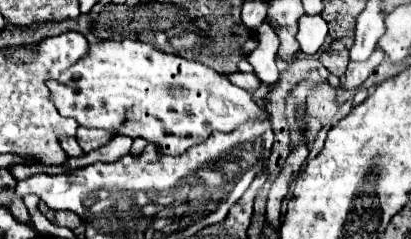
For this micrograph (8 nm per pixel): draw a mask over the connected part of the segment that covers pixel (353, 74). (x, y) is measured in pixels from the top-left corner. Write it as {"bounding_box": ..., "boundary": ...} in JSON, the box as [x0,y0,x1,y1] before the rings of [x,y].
{"bounding_box":[342,47,386,89],"boundary":[[[376,47],[374,53],[372,53],[366,61],[350,61],[348,71],[346,71],[346,79],[342,81],[342,85],[344,85],[346,89],[356,89],[356,87],[360,87],[360,85],[370,77],[370,73],[382,63],[384,55],[386,55],[386,53],[384,53],[380,47]]]}

